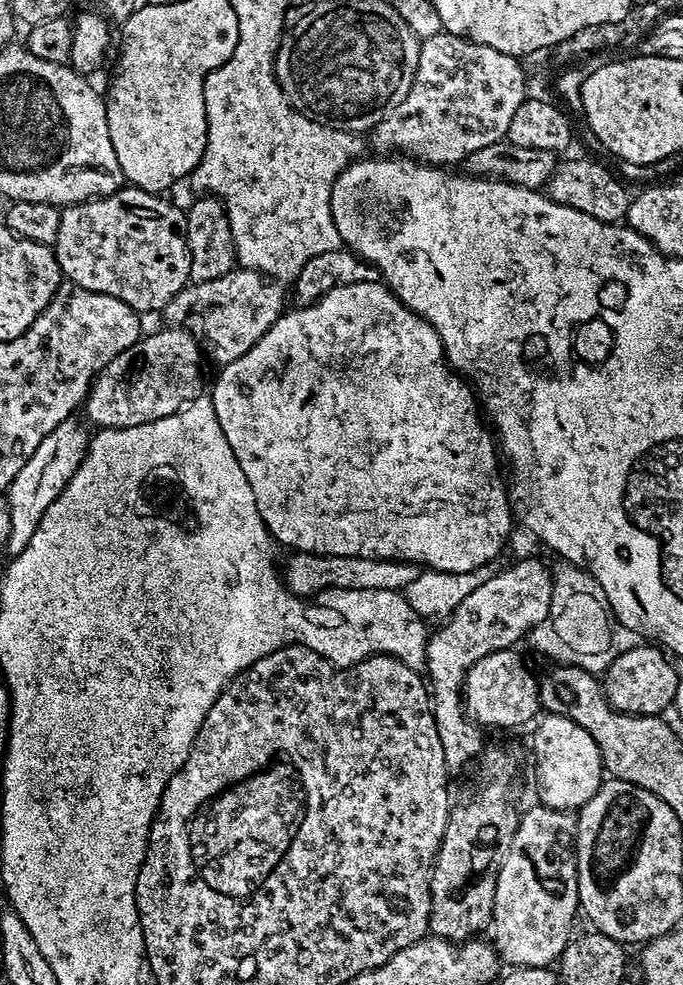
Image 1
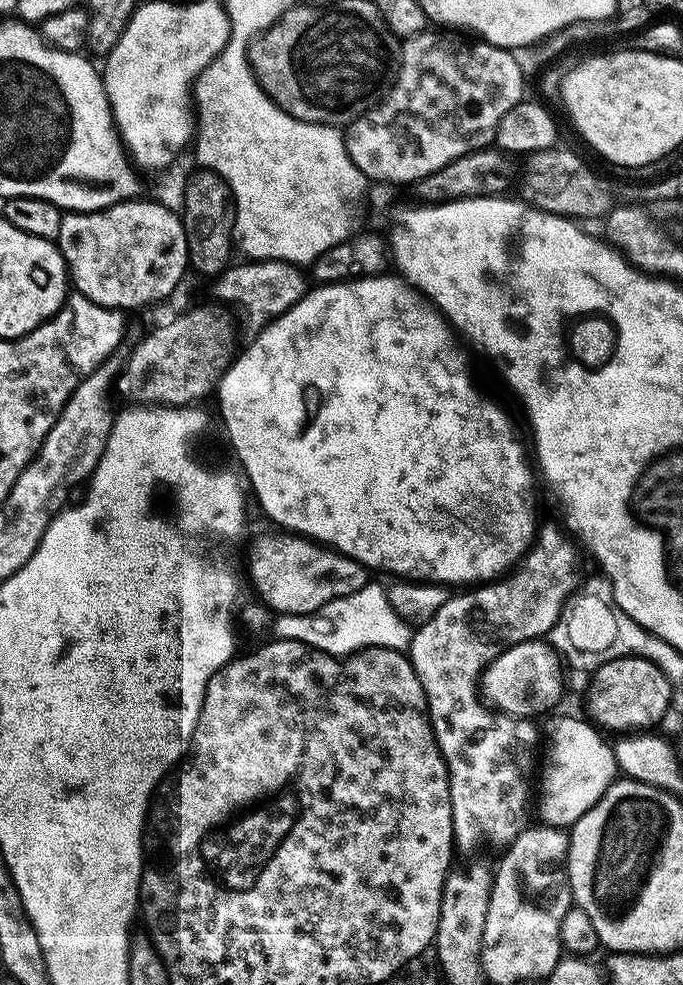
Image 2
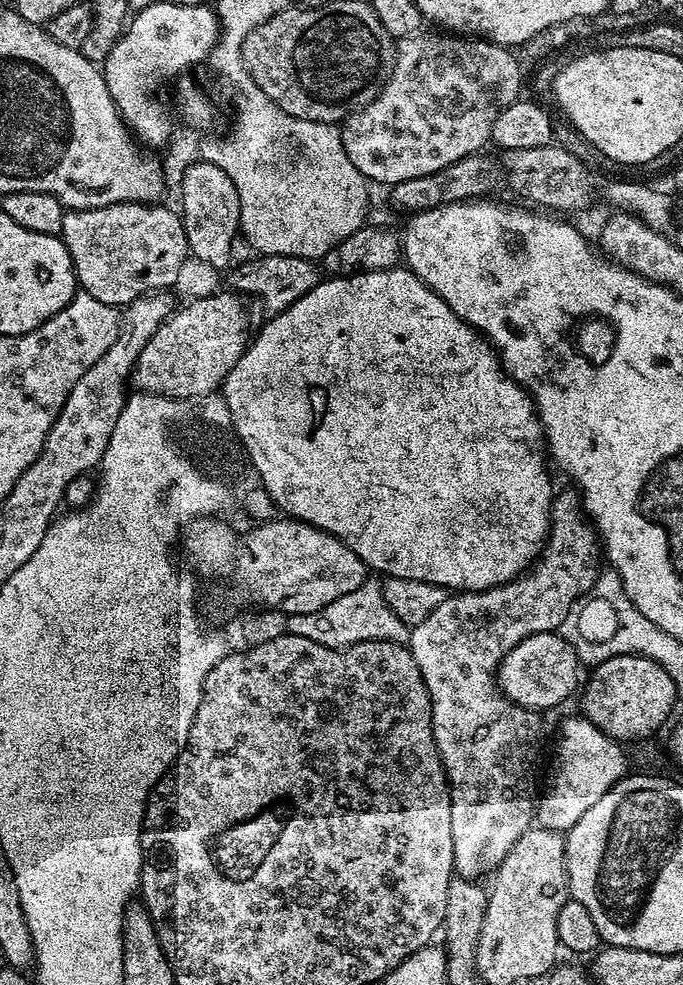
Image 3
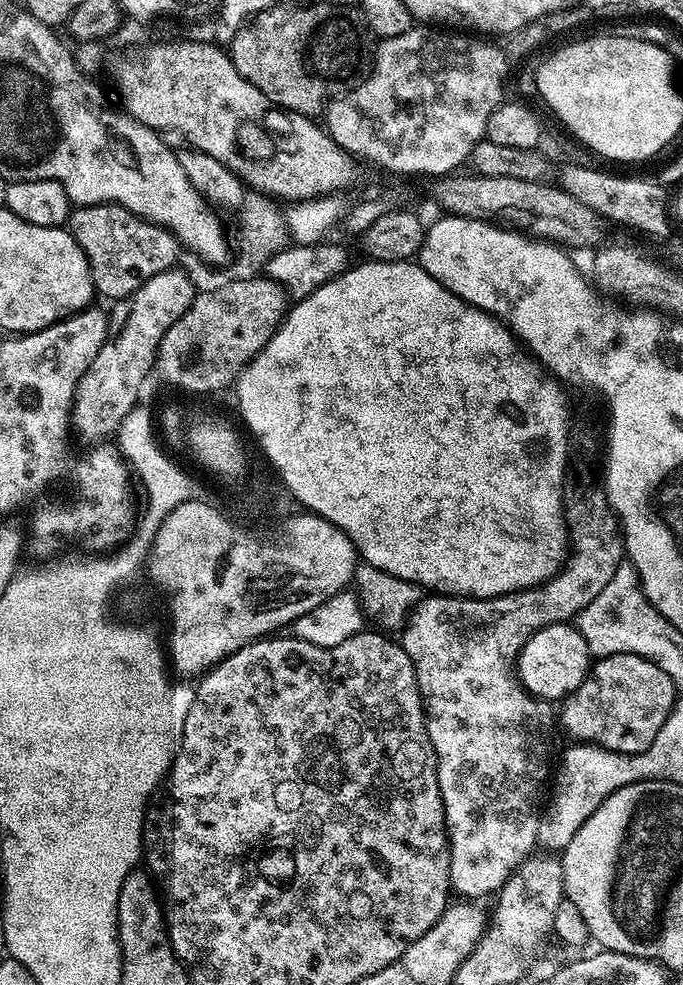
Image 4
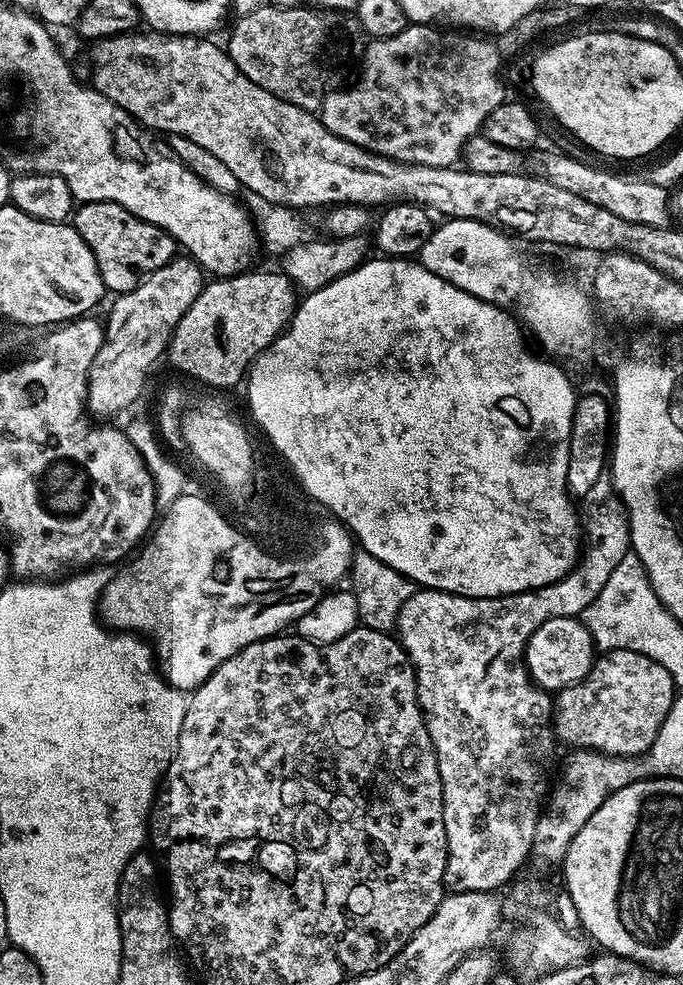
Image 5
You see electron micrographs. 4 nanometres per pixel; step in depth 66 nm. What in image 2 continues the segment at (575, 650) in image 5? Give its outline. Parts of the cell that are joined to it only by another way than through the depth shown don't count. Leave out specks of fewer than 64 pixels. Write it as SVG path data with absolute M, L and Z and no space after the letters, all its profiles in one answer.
M543 639L527 640L505 648L502 655L485 668L478 688L483 699L495 711L517 718L536 718L539 712L553 711L551 708L559 702L564 692L564 672L560 669L562 660L557 649L544 643L548 642Z

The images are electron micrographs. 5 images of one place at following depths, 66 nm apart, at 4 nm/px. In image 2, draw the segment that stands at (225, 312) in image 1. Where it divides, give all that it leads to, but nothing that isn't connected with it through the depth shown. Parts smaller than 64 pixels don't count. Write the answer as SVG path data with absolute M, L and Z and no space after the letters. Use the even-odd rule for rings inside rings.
M280 260L233 263L211 281L212 292L236 311L236 320L248 338L255 338L276 317L292 308L304 296L306 285L299 267ZM236 264L236 265L235 265Z

